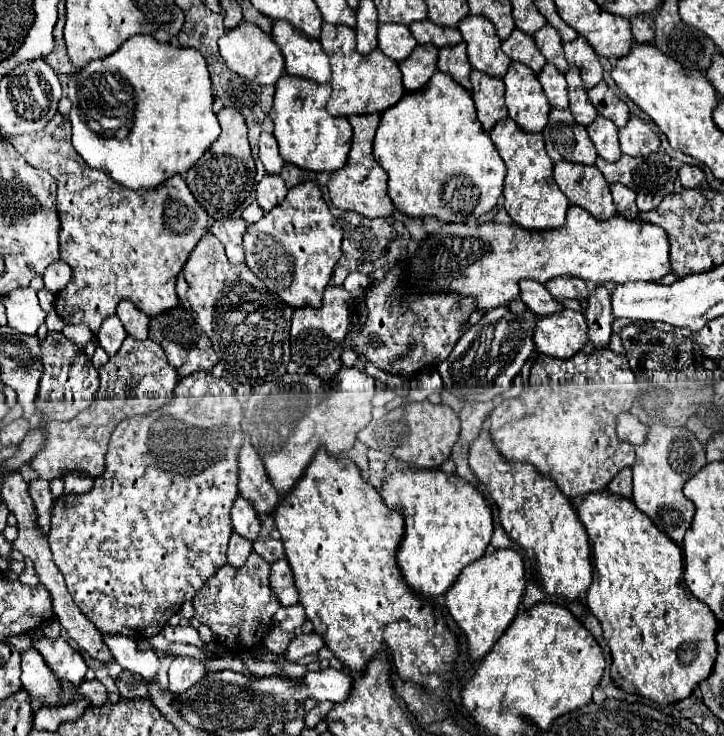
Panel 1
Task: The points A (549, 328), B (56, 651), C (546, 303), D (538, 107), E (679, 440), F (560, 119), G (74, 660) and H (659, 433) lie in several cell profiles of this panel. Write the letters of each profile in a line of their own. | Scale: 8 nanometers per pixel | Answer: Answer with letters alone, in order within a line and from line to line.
A
B G
C
D
E H
F

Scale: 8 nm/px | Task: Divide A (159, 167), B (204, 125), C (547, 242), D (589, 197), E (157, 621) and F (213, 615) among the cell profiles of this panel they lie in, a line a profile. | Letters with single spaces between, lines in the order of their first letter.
A B
C
D
E
F

